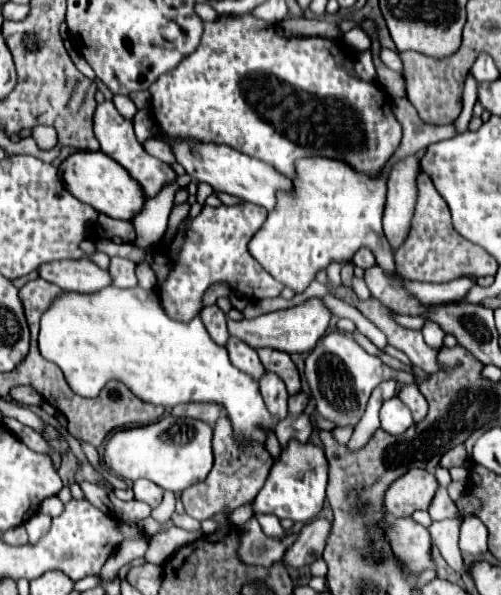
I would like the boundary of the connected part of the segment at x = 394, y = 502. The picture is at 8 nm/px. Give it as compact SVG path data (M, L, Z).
M411 468L405 476L395 480L385 494L389 516L411 516L415 510L427 510L437 488L439 482L431 472Z

